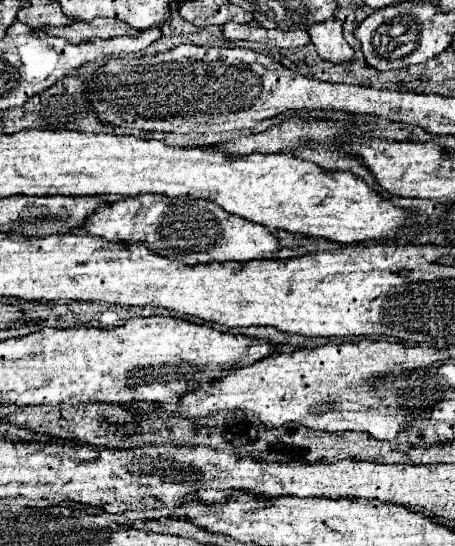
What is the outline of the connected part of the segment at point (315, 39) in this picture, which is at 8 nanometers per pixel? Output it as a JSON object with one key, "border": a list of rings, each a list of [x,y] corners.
{"border":[[[336,17],[326,19],[324,23],[316,23],[308,27],[312,43],[318,49],[318,55],[332,63],[344,63],[354,59],[354,49],[346,43],[342,35],[342,21]]]}

